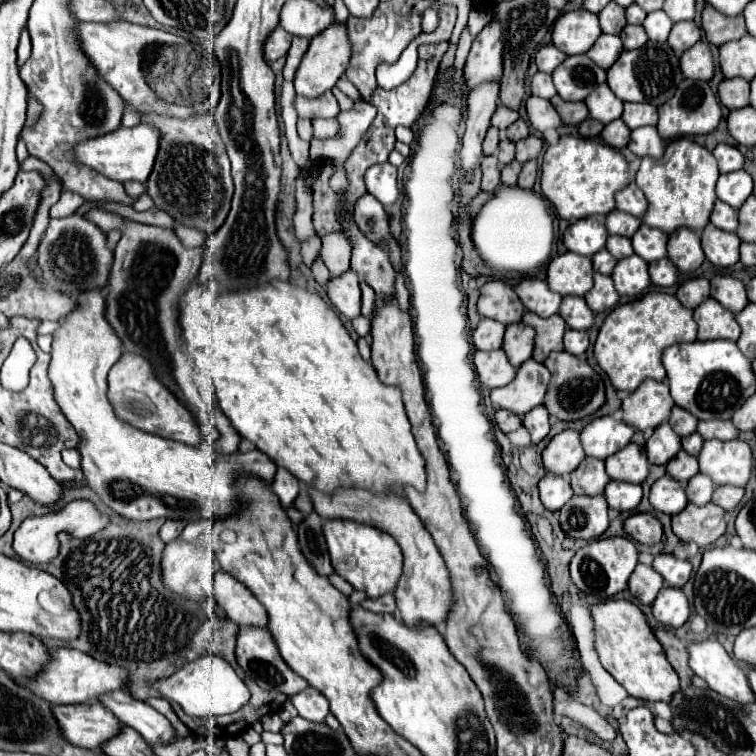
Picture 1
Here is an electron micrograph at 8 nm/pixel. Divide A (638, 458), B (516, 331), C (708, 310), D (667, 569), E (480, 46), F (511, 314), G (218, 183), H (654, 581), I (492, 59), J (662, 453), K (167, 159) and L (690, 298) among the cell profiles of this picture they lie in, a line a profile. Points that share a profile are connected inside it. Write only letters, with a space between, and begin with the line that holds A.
A
B
C
D
E I
F
G K
H
J
L

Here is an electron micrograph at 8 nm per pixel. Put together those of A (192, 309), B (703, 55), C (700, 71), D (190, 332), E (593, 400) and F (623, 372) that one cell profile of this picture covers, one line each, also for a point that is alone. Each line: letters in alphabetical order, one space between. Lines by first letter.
A D
B C
E
F

